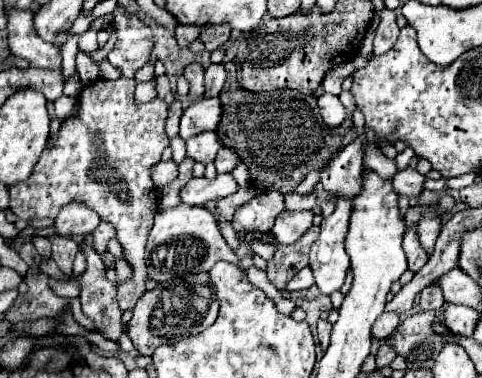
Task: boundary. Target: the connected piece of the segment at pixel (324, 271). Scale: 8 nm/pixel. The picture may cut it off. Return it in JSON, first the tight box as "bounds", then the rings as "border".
{"bounds":[309,197,351,295],"border":[[[339,197],[335,211],[323,219],[321,233],[311,245],[309,267],[313,269],[315,283],[325,295],[341,289],[349,269],[349,257],[343,249],[349,215],[351,203],[345,197]]]}

